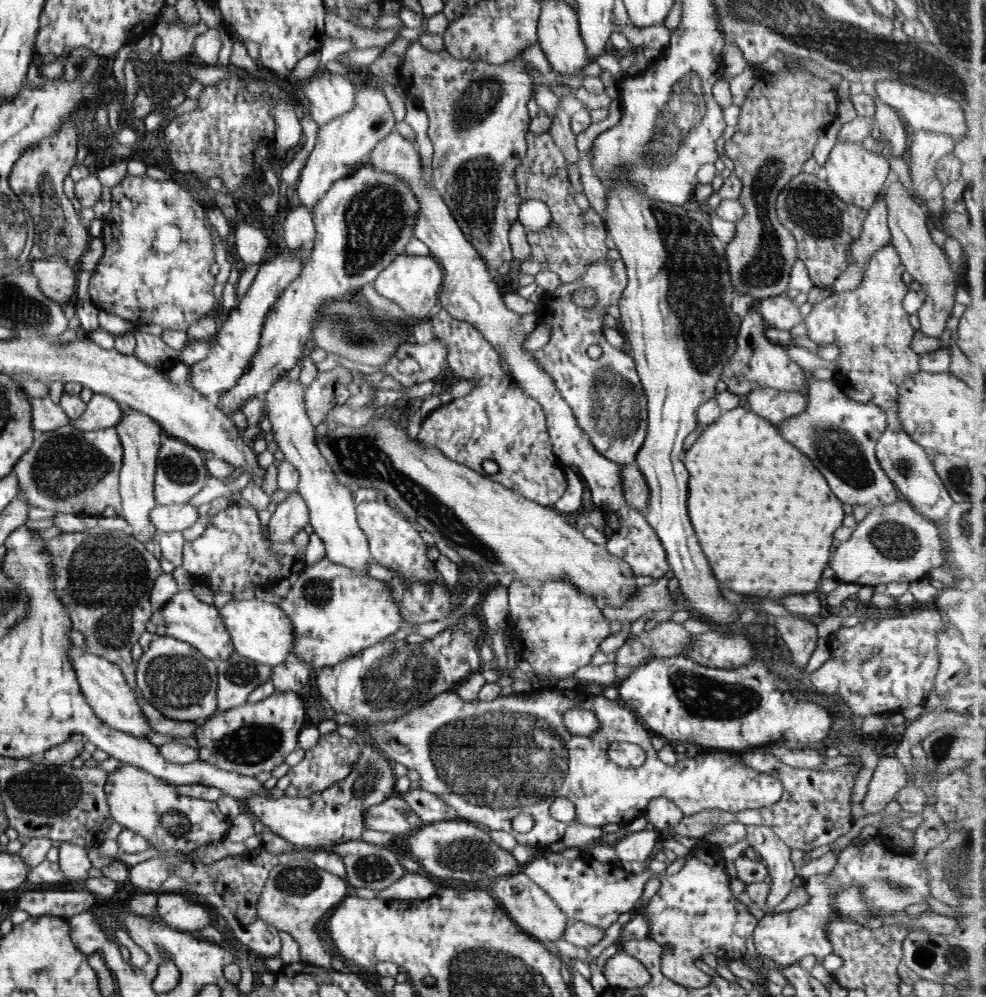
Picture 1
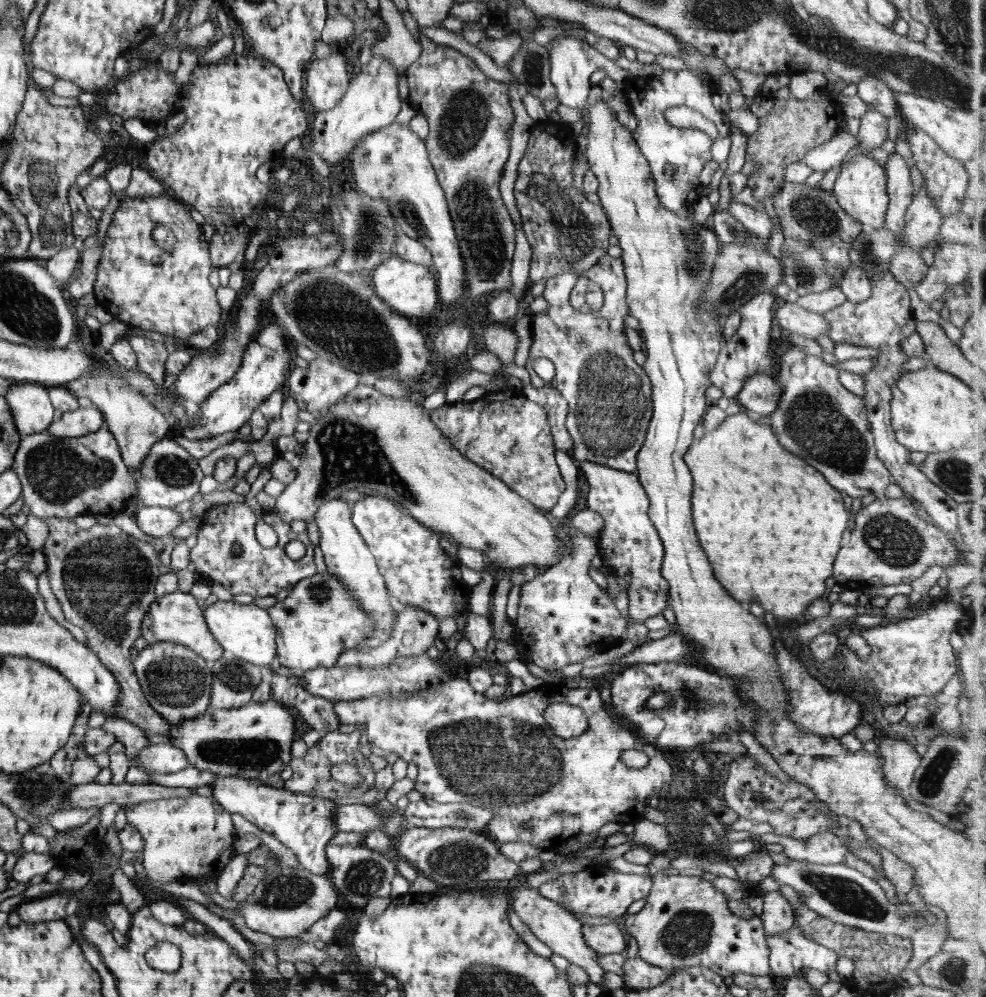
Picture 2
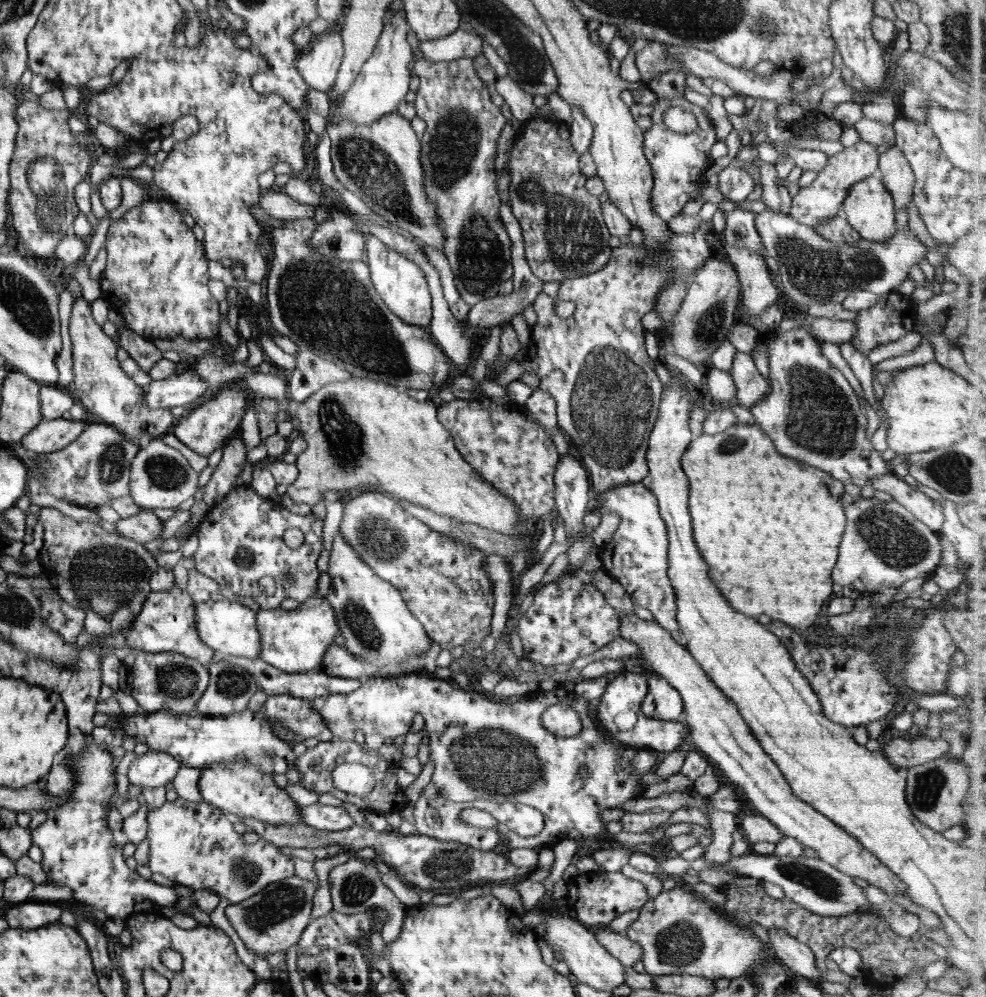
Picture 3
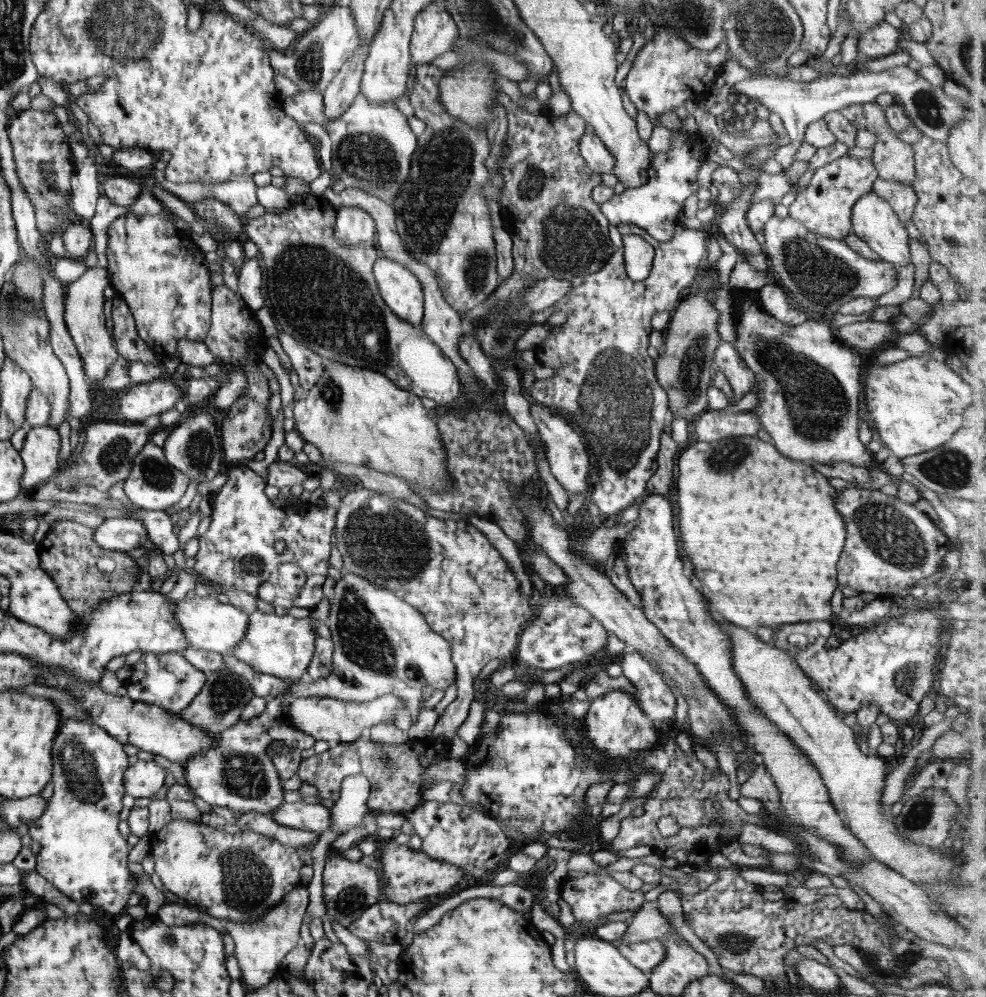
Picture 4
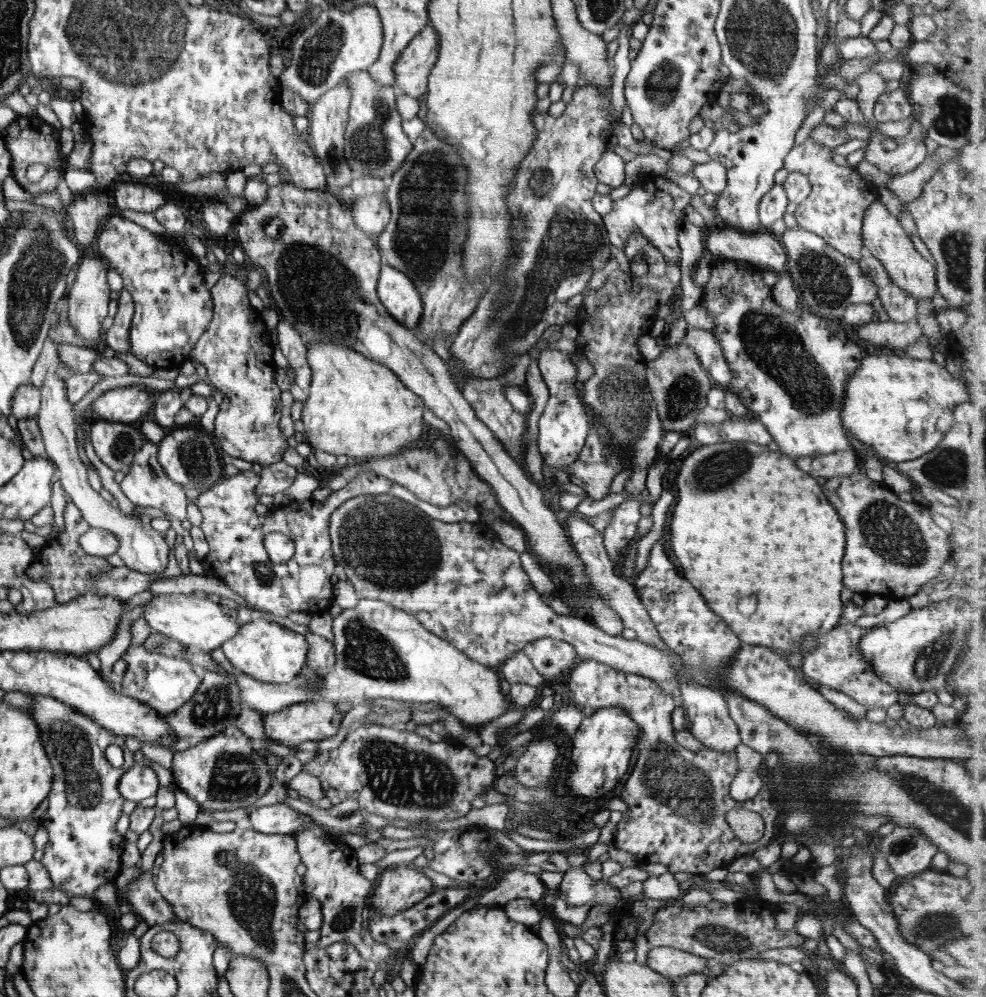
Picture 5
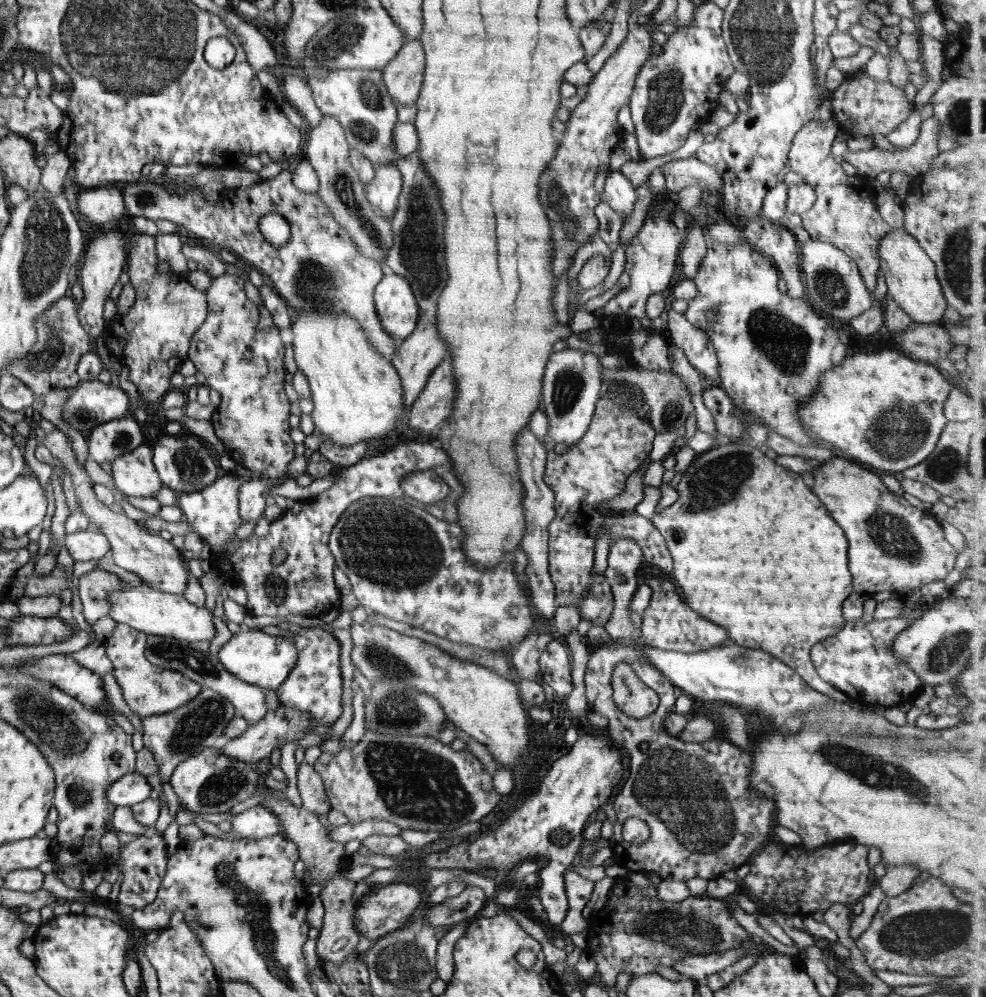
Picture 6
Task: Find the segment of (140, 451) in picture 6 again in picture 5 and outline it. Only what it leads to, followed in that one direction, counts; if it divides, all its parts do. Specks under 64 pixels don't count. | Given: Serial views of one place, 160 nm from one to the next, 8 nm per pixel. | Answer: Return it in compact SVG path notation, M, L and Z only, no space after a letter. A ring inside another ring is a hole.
M145 442L133 458L133 464L130 466L126 476L124 476L124 480L120 482L120 490L136 506L142 506L142 508L158 508L158 510L162 510L162 512L166 512L166 514L170 514L170 516L183 521L186 519L186 506L190 502L186 497L185 488L174 484L166 476L166 472L162 470L162 466L158 462L157 454L158 445Z

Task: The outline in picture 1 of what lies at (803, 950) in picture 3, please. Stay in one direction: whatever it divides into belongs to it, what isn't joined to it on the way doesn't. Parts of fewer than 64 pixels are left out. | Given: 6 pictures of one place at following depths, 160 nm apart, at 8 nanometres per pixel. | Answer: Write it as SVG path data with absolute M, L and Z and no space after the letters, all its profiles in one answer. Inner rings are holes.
M748 825L746 840L765 864L772 877L766 904L773 908L791 892L792 881L797 876L791 860L791 849L768 826Z

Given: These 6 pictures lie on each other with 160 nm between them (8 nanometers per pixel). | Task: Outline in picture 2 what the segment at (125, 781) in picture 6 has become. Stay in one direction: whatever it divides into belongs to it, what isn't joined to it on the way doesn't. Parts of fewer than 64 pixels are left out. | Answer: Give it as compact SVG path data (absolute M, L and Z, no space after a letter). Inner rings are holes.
M172 743L148 745L138 753L138 758L138 768L142 768L146 774L172 774L189 765L189 758L186 758L183 750Z

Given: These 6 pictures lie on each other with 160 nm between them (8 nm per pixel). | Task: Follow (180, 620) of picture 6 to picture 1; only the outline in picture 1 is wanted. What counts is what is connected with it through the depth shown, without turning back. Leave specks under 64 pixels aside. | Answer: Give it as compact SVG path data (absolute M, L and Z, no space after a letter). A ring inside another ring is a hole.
M253 598L233 599L219 608L218 614L222 616L224 627L230 633L234 650L239 655L249 658L260 664L274 667L282 664L293 652L295 632L290 626L290 618L276 604Z

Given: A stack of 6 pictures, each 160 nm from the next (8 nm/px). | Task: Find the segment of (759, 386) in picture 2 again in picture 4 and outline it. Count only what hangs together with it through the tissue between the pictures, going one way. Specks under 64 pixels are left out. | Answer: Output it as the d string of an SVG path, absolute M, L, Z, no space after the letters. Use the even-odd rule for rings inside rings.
M720 340L714 353L713 366L728 378L737 401L756 387L754 372L750 371L735 348L726 341Z

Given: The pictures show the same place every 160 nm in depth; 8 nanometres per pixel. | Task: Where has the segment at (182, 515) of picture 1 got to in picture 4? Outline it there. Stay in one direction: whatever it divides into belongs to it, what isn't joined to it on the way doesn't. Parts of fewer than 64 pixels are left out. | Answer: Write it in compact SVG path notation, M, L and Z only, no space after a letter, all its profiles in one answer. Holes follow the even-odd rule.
M109 518L104 519L96 532L94 540L102 547L113 551L130 551L139 548L149 536L140 519Z

